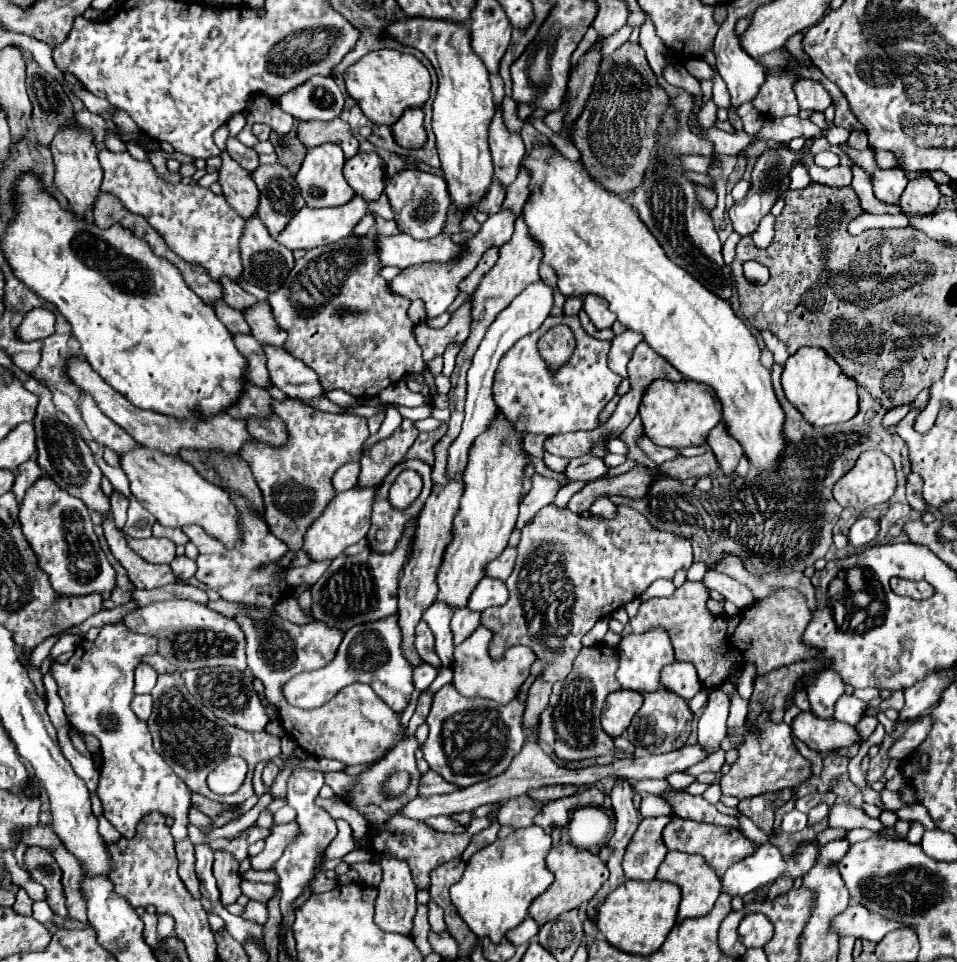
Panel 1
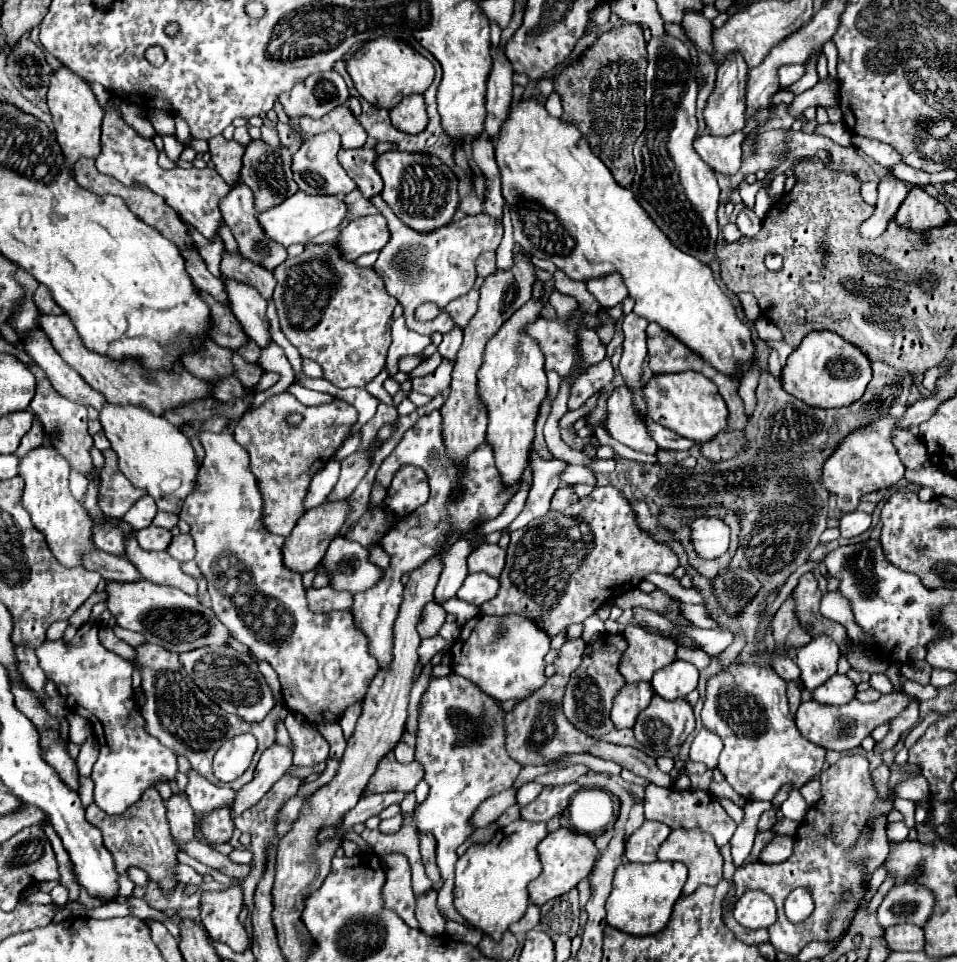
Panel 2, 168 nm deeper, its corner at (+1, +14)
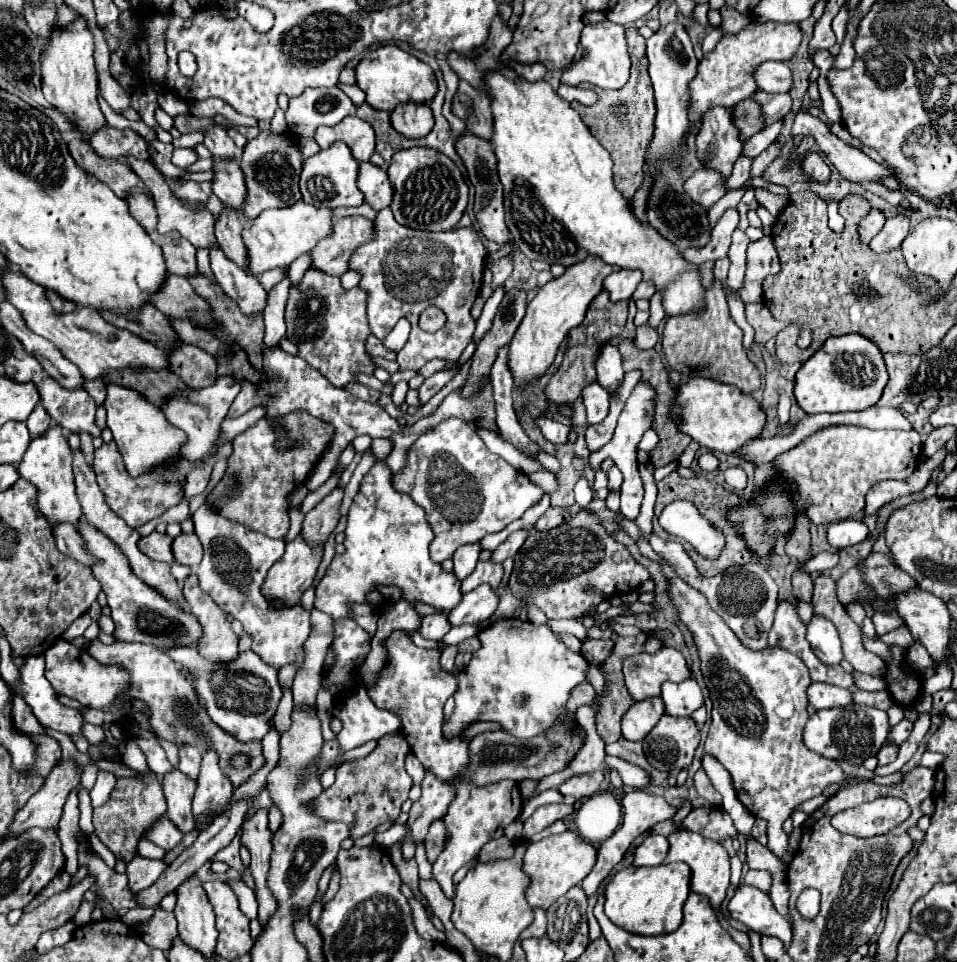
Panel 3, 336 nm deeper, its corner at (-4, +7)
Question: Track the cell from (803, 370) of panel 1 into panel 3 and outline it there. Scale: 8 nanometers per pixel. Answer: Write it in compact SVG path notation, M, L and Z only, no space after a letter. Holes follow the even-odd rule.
M861 335L829 337L819 351L809 357L795 375L795 399L797 405L809 413L839 413L839 411L863 411L875 405L887 385L887 371L883 355L875 343Z

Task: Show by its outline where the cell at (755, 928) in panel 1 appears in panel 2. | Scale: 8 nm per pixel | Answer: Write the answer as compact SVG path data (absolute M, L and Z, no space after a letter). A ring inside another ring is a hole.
M748 890L736 900L734 918L744 928L770 928L776 922L776 904L768 894Z

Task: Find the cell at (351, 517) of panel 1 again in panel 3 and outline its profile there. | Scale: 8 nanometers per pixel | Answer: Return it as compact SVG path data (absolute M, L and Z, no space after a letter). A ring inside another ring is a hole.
M299 533L293 541L287 541L283 557L269 569L267 581L263 583L263 593L271 593L273 597L283 597L287 603L299 601L301 593L313 583L321 559L323 559L323 547L311 547Z

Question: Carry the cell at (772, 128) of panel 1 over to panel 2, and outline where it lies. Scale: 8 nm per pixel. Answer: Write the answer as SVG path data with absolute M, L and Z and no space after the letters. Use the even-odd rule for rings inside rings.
M826 78L820 80L816 86L812 86L810 90L806 90L804 94L798 94L794 98L794 102L790 104L790 112L800 118L802 112L808 106L830 106L830 104L838 104L838 84L834 82L834 78Z

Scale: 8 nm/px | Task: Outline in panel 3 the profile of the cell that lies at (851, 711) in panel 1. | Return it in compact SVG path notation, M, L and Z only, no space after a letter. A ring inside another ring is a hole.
M811 683L807 689L807 697L815 709L845 707L853 701L853 693L849 689L829 685L829 683Z

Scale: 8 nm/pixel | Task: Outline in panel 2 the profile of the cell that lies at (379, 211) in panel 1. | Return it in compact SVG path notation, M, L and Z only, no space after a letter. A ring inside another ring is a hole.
M380 196L370 198L370 202L384 214L390 230L390 242L380 250L374 270L384 280L386 292L404 306L406 328L420 334L450 332L454 328L454 320L450 318L450 314L440 314L432 322L416 322L414 310L422 302L436 302L438 306L446 306L452 300L468 294L476 280L478 256L486 250L496 250L500 246L504 232L502 224L486 214L476 214L476 216L464 216L462 220L450 222L432 232L416 232L404 226Z

